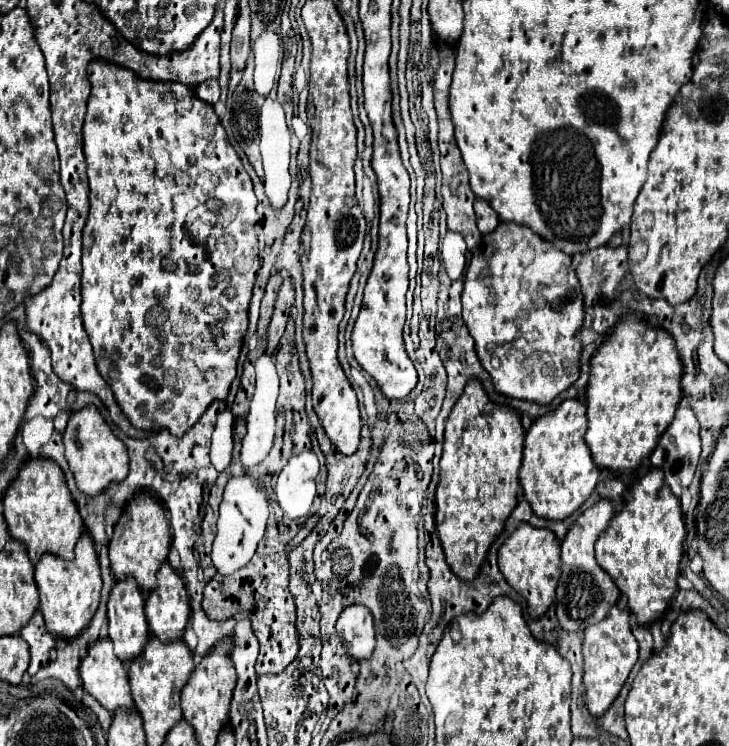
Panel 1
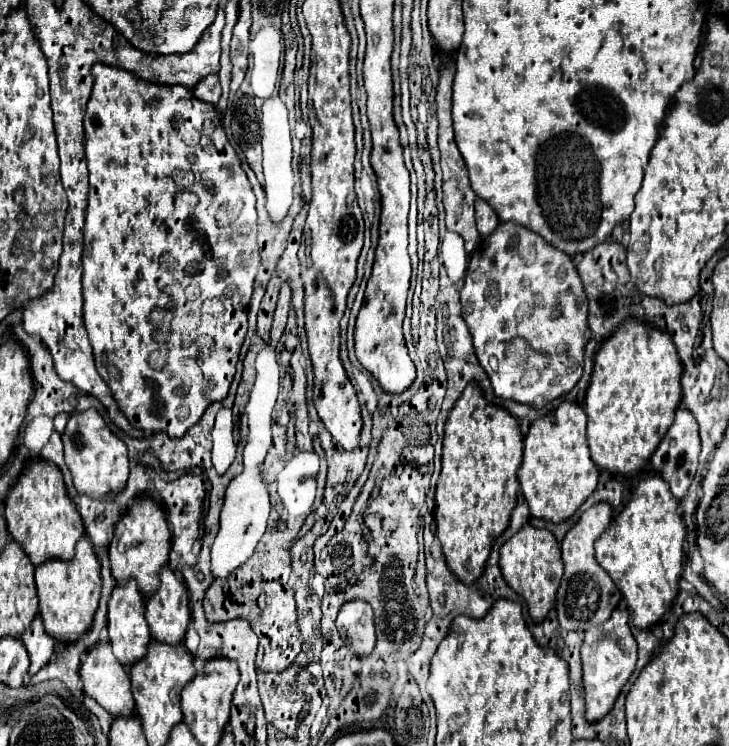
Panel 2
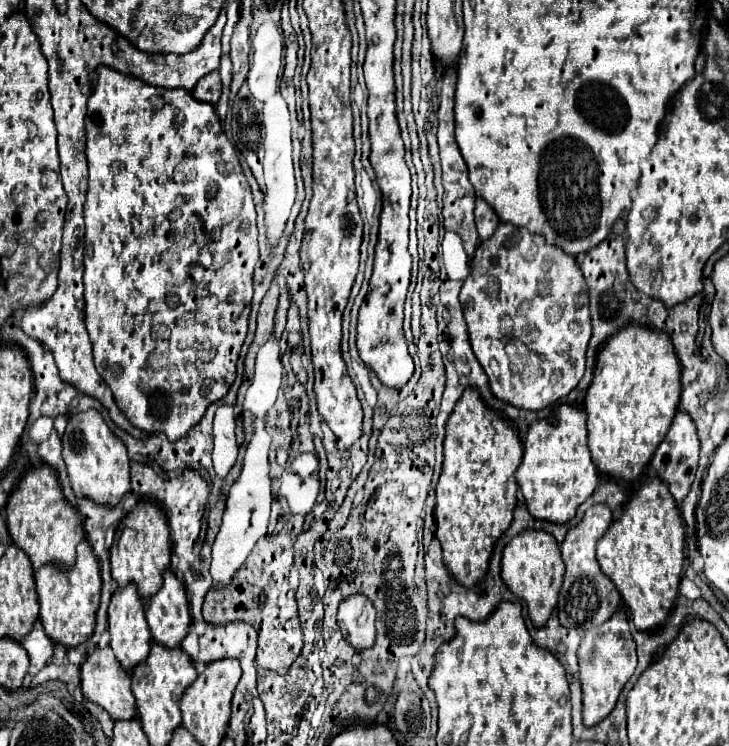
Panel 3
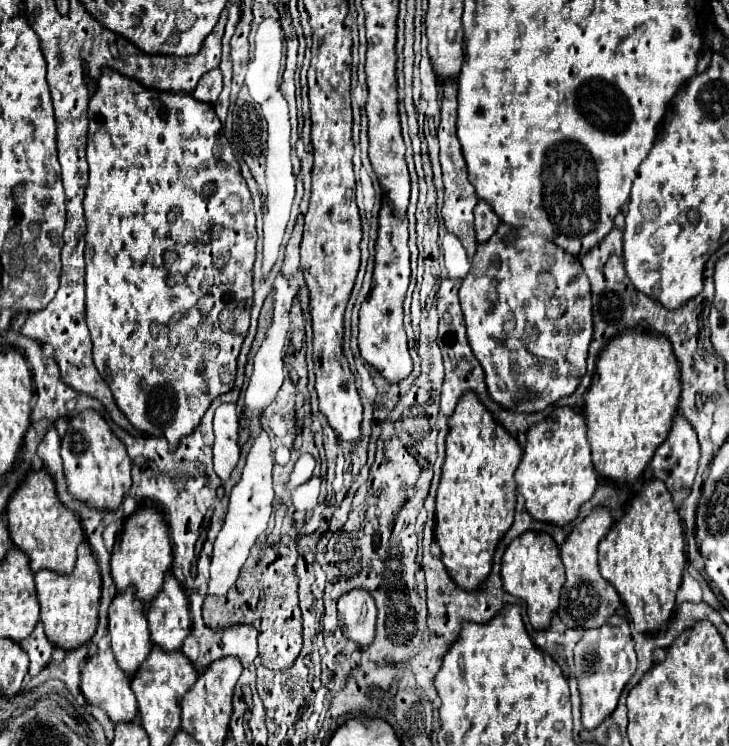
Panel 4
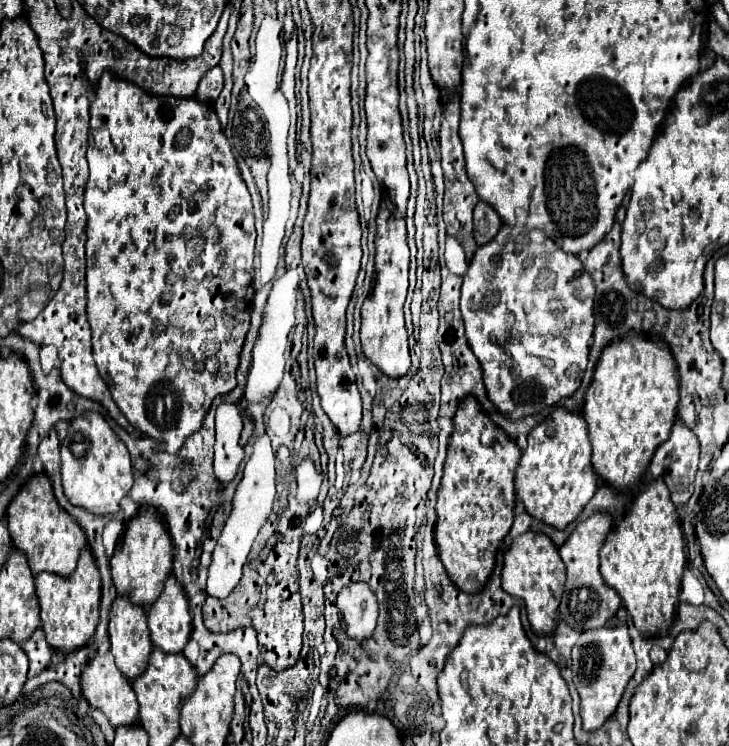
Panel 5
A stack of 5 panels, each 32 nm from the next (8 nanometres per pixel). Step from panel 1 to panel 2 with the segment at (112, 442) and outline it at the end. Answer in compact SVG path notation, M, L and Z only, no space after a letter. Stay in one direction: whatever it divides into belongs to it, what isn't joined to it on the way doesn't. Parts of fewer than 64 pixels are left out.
M96 408L72 414L62 434L64 458L72 472L74 486L80 494L106 498L110 492L120 492L128 480L128 452L126 444L112 434Z

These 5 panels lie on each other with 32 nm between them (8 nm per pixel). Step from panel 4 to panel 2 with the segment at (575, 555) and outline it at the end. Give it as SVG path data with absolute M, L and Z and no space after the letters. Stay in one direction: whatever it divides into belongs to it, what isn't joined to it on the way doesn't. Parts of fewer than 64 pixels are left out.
M598 502L580 516L580 520L568 530L566 538L562 540L564 576L556 594L556 614L564 630L588 630L590 626L604 622L622 598L612 578L600 568L600 564L594 558L594 542L608 528L610 520L612 506L608 502Z

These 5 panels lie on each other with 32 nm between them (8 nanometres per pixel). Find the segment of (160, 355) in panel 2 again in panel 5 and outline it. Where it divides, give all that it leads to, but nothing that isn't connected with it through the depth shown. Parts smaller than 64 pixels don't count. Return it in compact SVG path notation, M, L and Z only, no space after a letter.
M104 72L98 80L96 96L90 104L90 146L86 152L90 164L90 178L86 182L84 210L88 216L86 226L86 292L88 292L88 322L92 328L92 352L96 368L102 380L108 384L114 402L128 418L128 422L144 432L150 438L162 440L166 452L176 454L184 438L194 434L212 404L220 394L228 394L236 386L236 368L240 350L250 328L252 312L252 262L254 262L254 210L252 198L246 188L246 182L240 176L238 162L230 150L230 144L222 132L220 120L210 104L204 104L196 98L178 98L178 96L156 96L144 92L130 80L112 76Z

